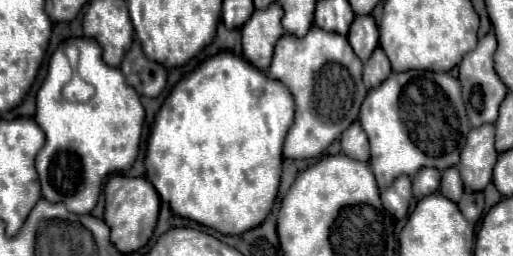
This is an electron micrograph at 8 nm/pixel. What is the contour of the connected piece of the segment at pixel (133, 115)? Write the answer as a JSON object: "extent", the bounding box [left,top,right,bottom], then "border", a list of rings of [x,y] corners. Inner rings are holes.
{"extent":[34,38,144,214],"border":[[[92,38],[72,40],[82,52],[82,76],[96,92],[88,102],[68,102],[62,98],[62,86],[70,80],[72,70],[64,56],[64,46],[52,54],[48,64],[48,76],[36,94],[34,120],[46,134],[46,144],[36,156],[36,170],[42,186],[42,196],[48,202],[62,202],[74,214],[88,214],[100,196],[102,182],[116,172],[128,170],[140,144],[140,132],[144,122],[144,108],[140,96],[126,84],[120,68],[106,66],[102,62],[102,48]]]}

